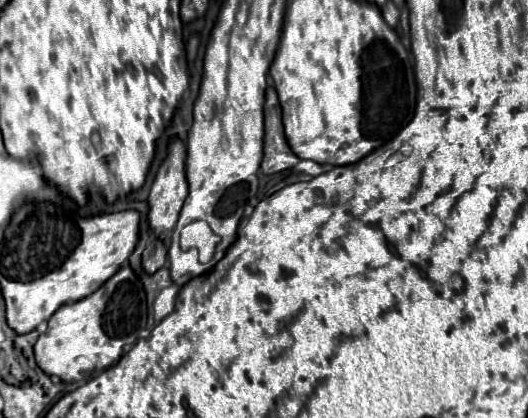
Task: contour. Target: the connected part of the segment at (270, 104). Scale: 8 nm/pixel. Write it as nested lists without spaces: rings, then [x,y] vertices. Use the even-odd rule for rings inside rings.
[[[273,87],[267,89],[263,111],[265,111],[265,147],[263,147],[261,171],[271,175],[271,173],[279,173],[279,171],[295,167],[301,159],[289,149],[285,141],[283,123],[281,123],[281,107],[279,107],[279,99]]]

